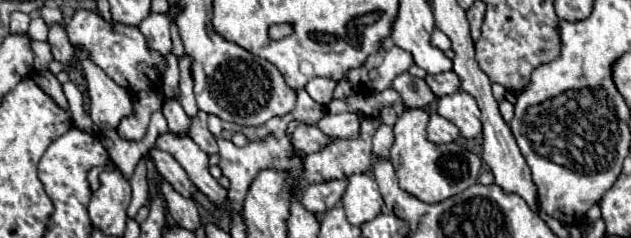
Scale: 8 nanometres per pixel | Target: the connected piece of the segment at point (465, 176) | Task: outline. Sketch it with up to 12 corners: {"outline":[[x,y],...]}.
{"outline":[[405,109],[389,151],[399,187],[441,203],[477,183],[481,159],[427,141],[429,115]]}

